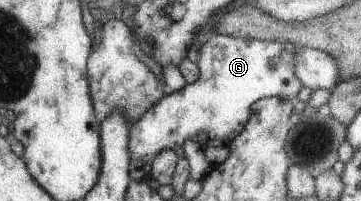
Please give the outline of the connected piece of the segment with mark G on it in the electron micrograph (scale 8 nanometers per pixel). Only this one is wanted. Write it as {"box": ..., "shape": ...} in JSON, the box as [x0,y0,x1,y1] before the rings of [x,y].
{"box":[128,35,303,177],"shape":[[[212,35],[198,49],[196,62],[199,77],[195,83],[187,84],[184,89],[172,95],[164,95],[160,103],[150,107],[138,121],[130,127],[128,135],[129,172],[133,177],[149,177],[148,168],[156,155],[166,149],[178,149],[188,139],[194,139],[200,146],[211,141],[212,146],[230,146],[238,135],[242,134],[252,113],[252,105],[260,99],[280,97],[288,101],[297,101],[297,94],[303,89],[296,77],[296,51],[300,46],[288,41],[252,40],[226,35]]]}

